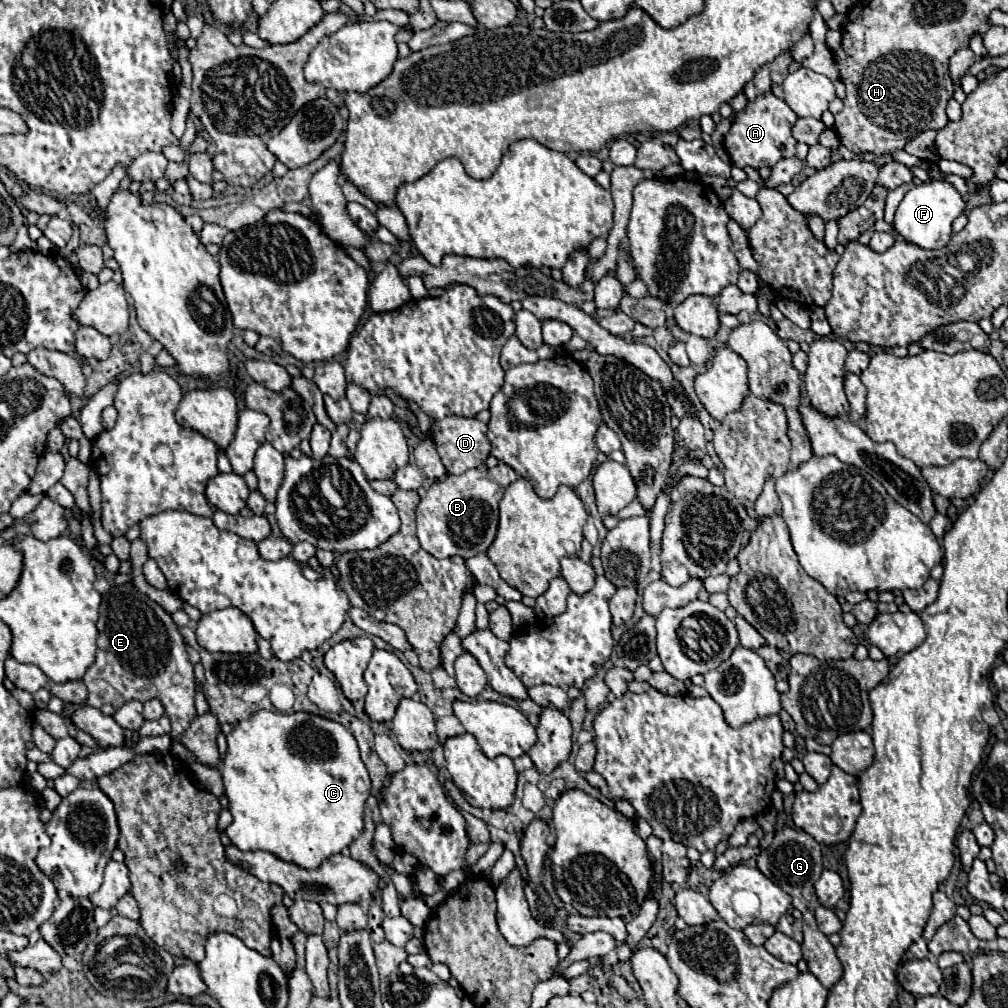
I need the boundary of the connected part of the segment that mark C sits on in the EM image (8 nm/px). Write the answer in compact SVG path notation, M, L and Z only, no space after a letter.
M256 710L254 716L240 720L228 734L228 752L222 760L222 782L234 818L226 834L240 850L264 850L302 868L318 868L324 858L350 846L364 826L364 802L370 794L368 770L360 760L350 730L324 716Z

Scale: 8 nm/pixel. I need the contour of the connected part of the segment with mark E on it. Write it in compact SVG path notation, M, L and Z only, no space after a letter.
M128 584L110 586L110 590L102 594L98 632L100 632L100 638L98 638L96 662L82 678L88 688L86 704L94 708L100 708L102 704L112 704L120 708L128 700L146 702L146 700L158 698L166 708L166 716L172 720L172 736L180 736L196 716L196 708L194 708L196 678L194 678L194 666L188 660L186 644L172 616L160 604L150 600L146 594L138 592L134 586L128 586Z

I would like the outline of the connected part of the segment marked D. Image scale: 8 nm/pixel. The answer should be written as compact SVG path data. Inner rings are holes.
M446 416L442 420L432 420L430 436L436 444L436 450L442 458L442 464L448 474L464 474L470 468L478 468L490 456L490 440L488 440L488 426L478 418L464 418L464 416Z

